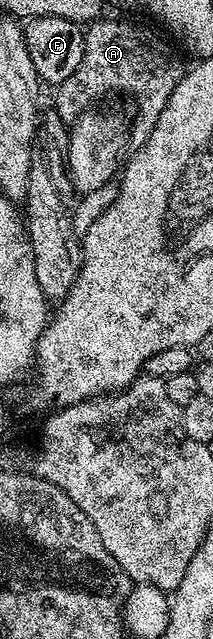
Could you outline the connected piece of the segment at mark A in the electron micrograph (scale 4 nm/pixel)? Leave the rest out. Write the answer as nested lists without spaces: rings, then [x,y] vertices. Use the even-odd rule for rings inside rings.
[[[100,17],[86,28],[83,40],[85,41],[85,53],[81,57],[81,65],[65,81],[61,81],[54,88],[55,101],[53,107],[66,121],[74,121],[85,111],[92,110],[98,99],[106,97],[110,91],[124,91],[135,98],[135,124],[130,124],[129,139],[132,144],[141,145],[149,137],[149,133],[157,125],[157,117],[161,117],[161,109],[173,97],[173,89],[182,81],[185,67],[179,64],[179,59],[150,31],[139,23],[126,23],[123,19],[107,19]]]

